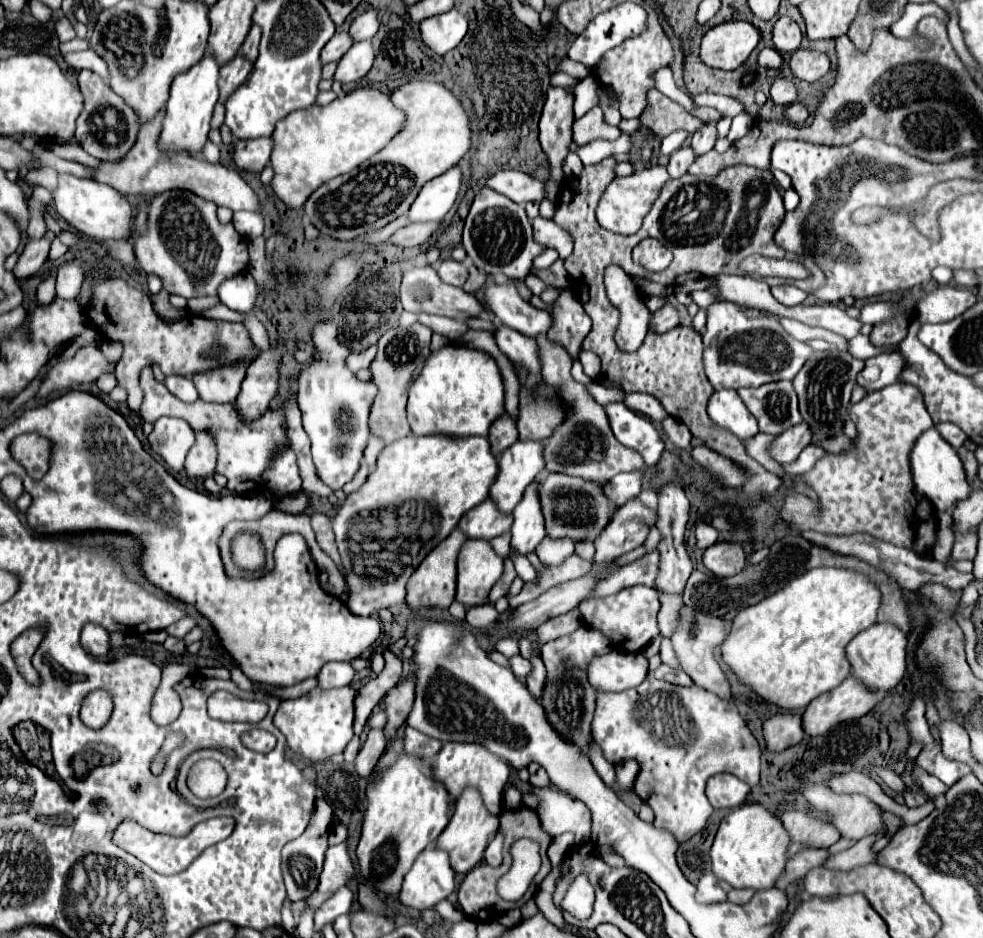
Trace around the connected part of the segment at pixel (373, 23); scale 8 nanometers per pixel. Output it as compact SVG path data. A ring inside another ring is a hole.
M366 10L362 14L358 14L354 18L354 22L350 24L350 36L354 40L370 40L380 28L380 20L378 20L378 12L376 10Z

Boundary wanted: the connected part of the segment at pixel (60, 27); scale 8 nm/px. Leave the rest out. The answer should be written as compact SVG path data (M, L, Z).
M62 16L62 18L58 18L56 20L56 34L62 38L60 42L68 42L68 40L72 40L74 36L76 36L76 32L74 32L74 28L70 26L70 22Z

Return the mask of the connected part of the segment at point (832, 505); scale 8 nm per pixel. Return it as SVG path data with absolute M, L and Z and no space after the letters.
M894 382L890 386L884 386L880 390L868 392L858 404L852 404L850 408L852 420L858 428L856 438L856 450L848 454L826 454L818 464L812 468L812 472L806 472L802 478L816 490L818 502L796 494L792 488L788 490L784 498L784 506L780 516L788 520L790 528L814 528L828 534L854 534L854 532L868 532L876 538L888 540L896 546L906 546L914 550L916 554L926 554L936 542L936 516L932 512L932 504L916 492L912 474L910 474L910 462L908 454L912 450L914 440L928 430L934 422L930 414L924 408L922 394L916 386Z

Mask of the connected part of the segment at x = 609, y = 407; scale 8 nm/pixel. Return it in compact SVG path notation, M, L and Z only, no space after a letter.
M612 402L606 404L604 410L608 414L610 428L618 442L640 452L648 468L656 466L664 452L664 442L660 440L660 434L656 432L654 424L648 418L628 410L624 404Z

